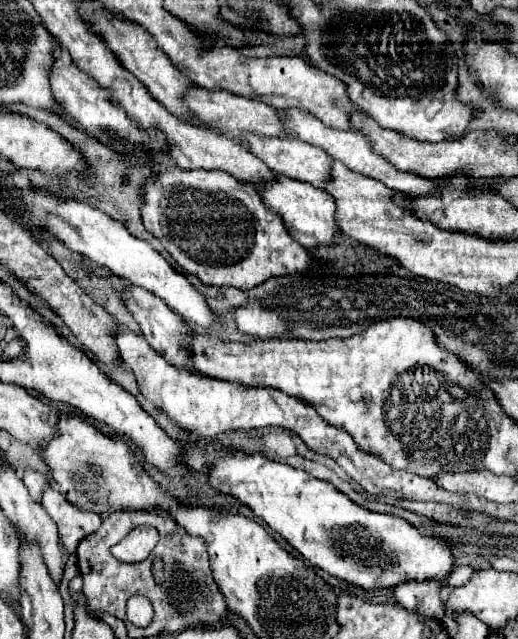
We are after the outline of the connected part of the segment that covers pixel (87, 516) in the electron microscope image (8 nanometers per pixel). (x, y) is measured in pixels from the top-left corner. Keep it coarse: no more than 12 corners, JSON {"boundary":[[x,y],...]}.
{"boundary":[[54,488],[40,504],[56,522],[62,546],[74,554],[102,518],[64,500]]}

